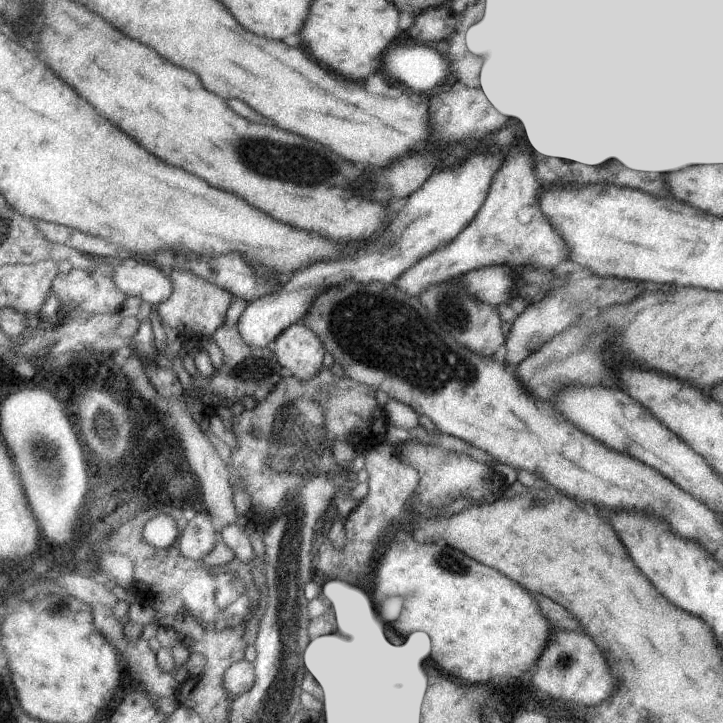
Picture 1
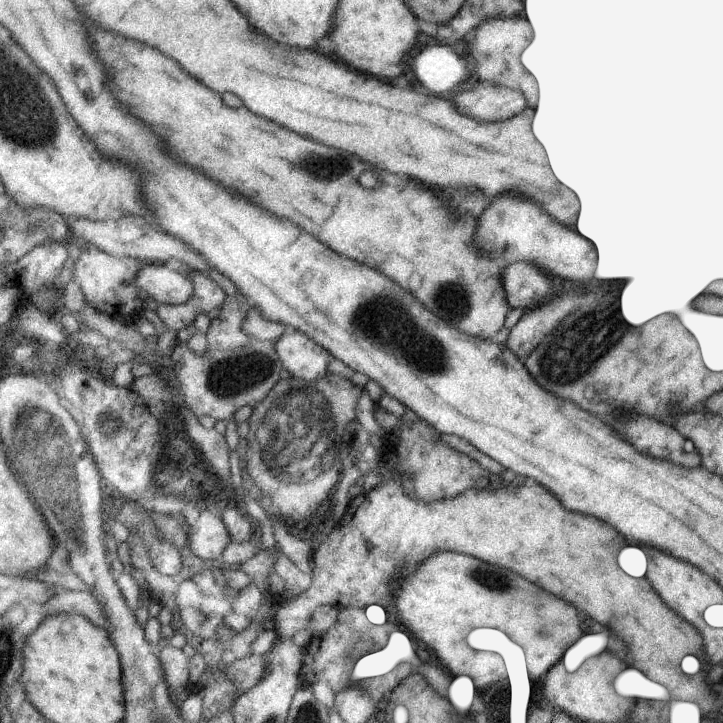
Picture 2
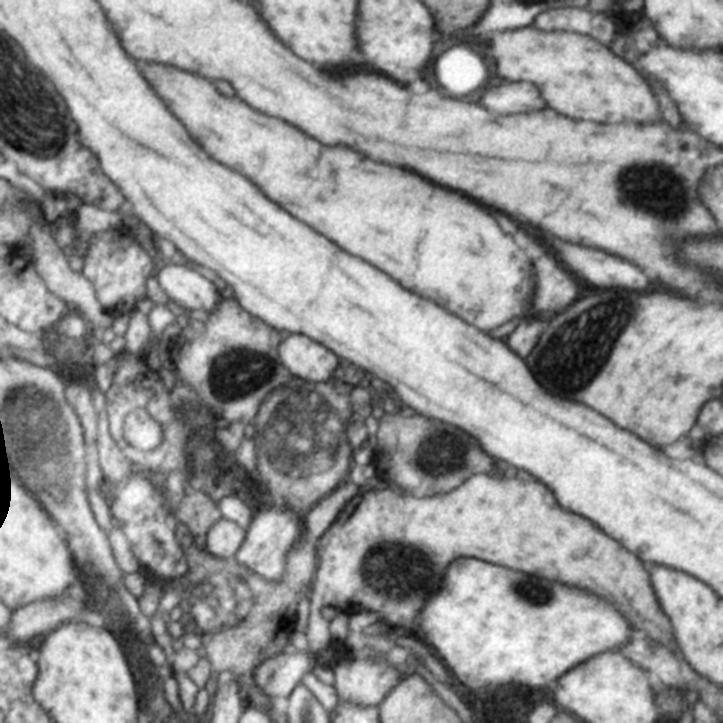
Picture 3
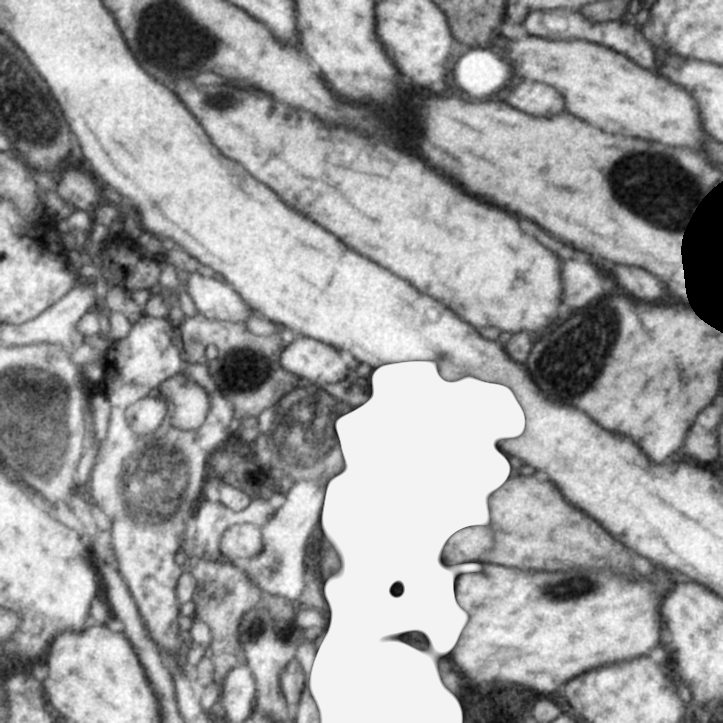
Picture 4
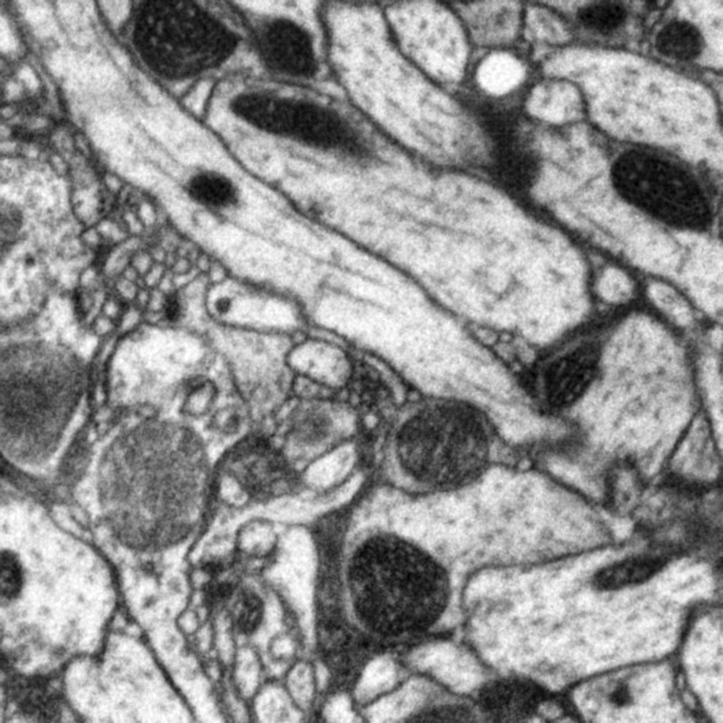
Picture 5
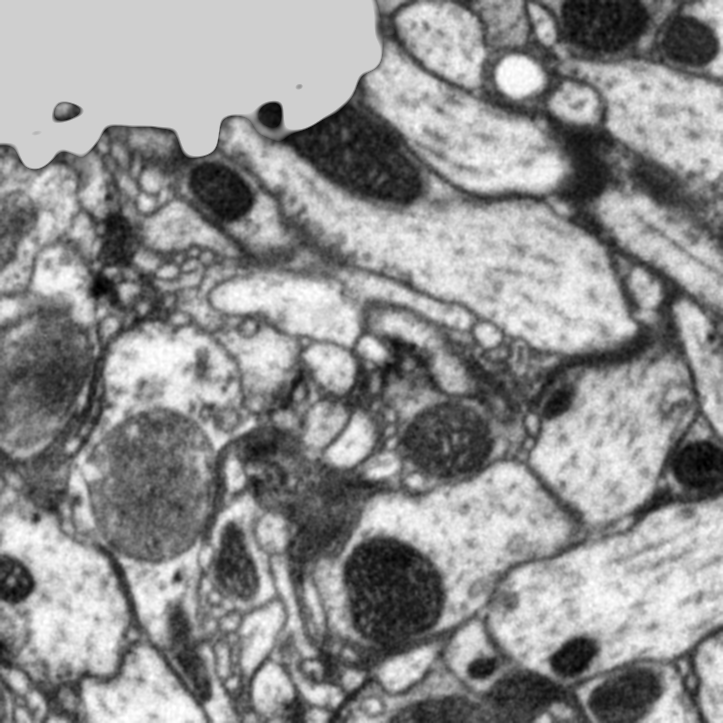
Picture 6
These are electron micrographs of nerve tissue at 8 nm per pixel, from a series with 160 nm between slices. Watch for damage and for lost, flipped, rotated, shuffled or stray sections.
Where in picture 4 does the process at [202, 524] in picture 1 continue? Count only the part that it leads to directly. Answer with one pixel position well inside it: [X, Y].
[243, 541]

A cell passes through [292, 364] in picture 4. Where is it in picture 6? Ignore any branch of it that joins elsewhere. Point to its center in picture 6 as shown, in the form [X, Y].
[338, 371]

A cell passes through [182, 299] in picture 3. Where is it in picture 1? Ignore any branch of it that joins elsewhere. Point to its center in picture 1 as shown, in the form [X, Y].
[143, 280]

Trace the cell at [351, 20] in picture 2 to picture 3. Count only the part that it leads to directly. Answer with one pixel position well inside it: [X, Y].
[395, 31]

